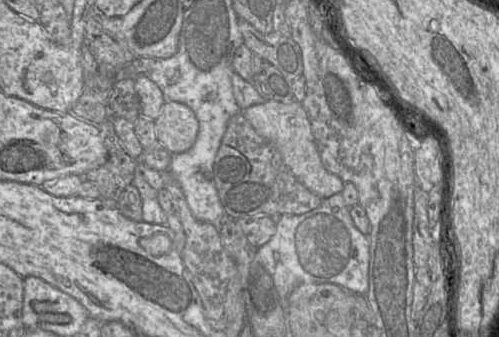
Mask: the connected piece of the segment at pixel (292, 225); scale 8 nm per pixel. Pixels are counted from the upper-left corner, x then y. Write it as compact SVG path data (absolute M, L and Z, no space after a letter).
M337 193L323 199L317 208L305 214L282 214L279 222L276 223L274 235L257 249L255 257L271 275L284 311L287 311L289 294L298 285L305 283L331 283L360 295L366 295L369 288L369 239L355 226L349 210L342 193Z

